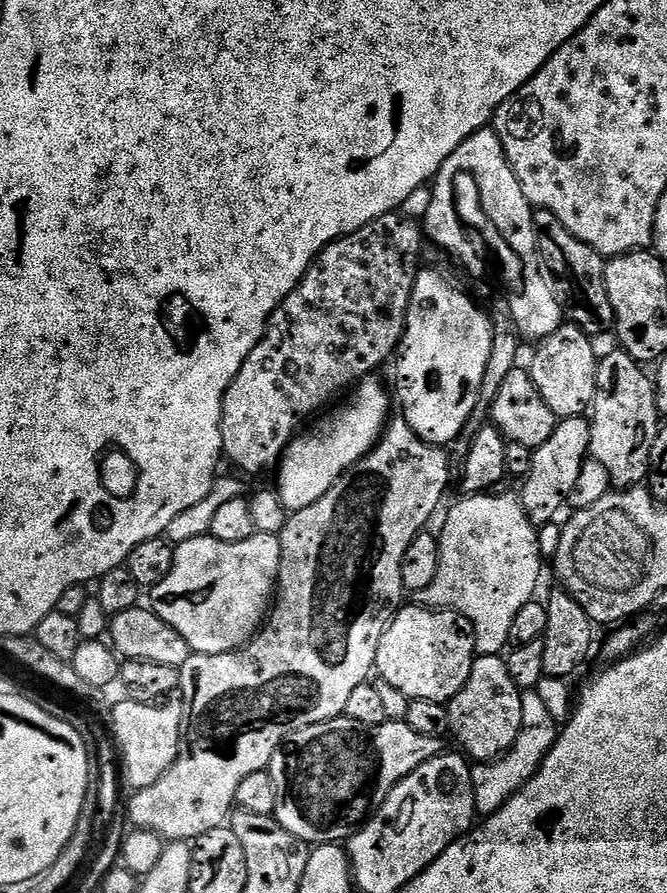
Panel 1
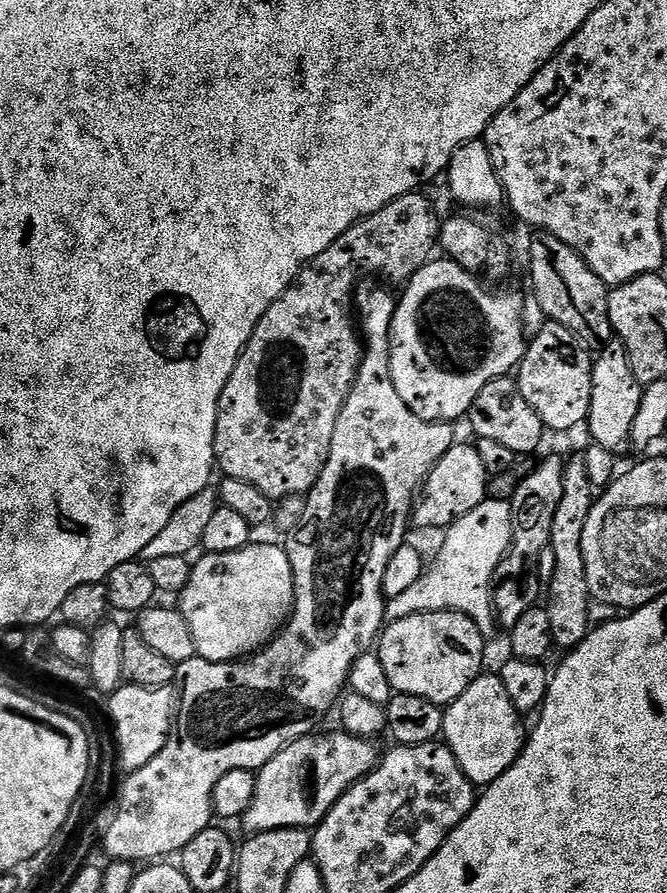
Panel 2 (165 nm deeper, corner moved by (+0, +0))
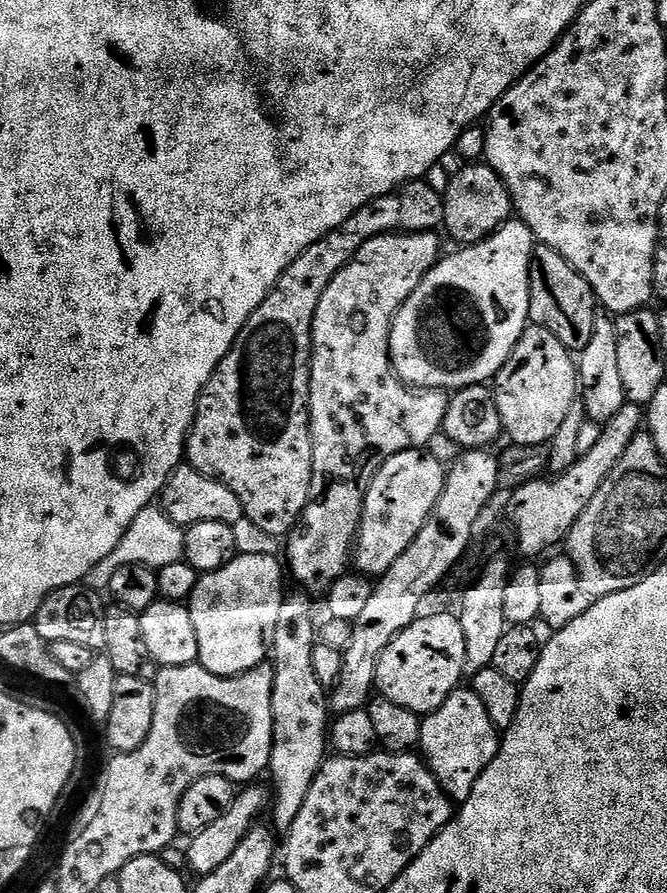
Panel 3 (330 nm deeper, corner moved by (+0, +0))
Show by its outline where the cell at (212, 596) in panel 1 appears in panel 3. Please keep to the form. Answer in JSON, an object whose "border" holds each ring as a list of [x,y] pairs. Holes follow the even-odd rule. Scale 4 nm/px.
{"border":[[[241,553],[216,575],[200,579],[190,611],[198,630],[198,662],[206,670],[222,677],[240,676],[267,661],[286,595],[282,570],[277,555]]]}

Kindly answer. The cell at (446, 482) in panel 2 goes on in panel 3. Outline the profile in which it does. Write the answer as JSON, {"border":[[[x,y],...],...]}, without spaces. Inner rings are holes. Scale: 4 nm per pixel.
{"border":[[[411,448],[399,452],[389,458],[376,471],[376,477],[368,486],[364,494],[364,512],[360,515],[360,530],[358,533],[358,547],[354,552],[354,564],[361,573],[368,578],[379,578],[390,570],[396,559],[418,538],[429,521],[433,519],[436,505],[442,498],[444,487],[447,486],[449,469],[439,461],[429,450]]]}

